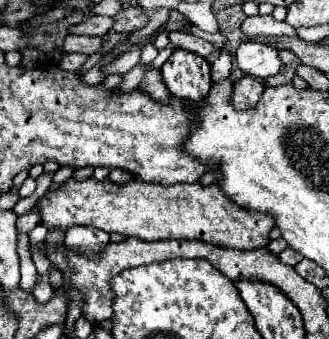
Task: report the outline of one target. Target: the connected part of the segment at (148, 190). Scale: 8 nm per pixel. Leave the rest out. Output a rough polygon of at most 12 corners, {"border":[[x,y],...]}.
{"border":[[70,178],[32,208],[48,230],[268,246],[274,218],[218,184]]}

